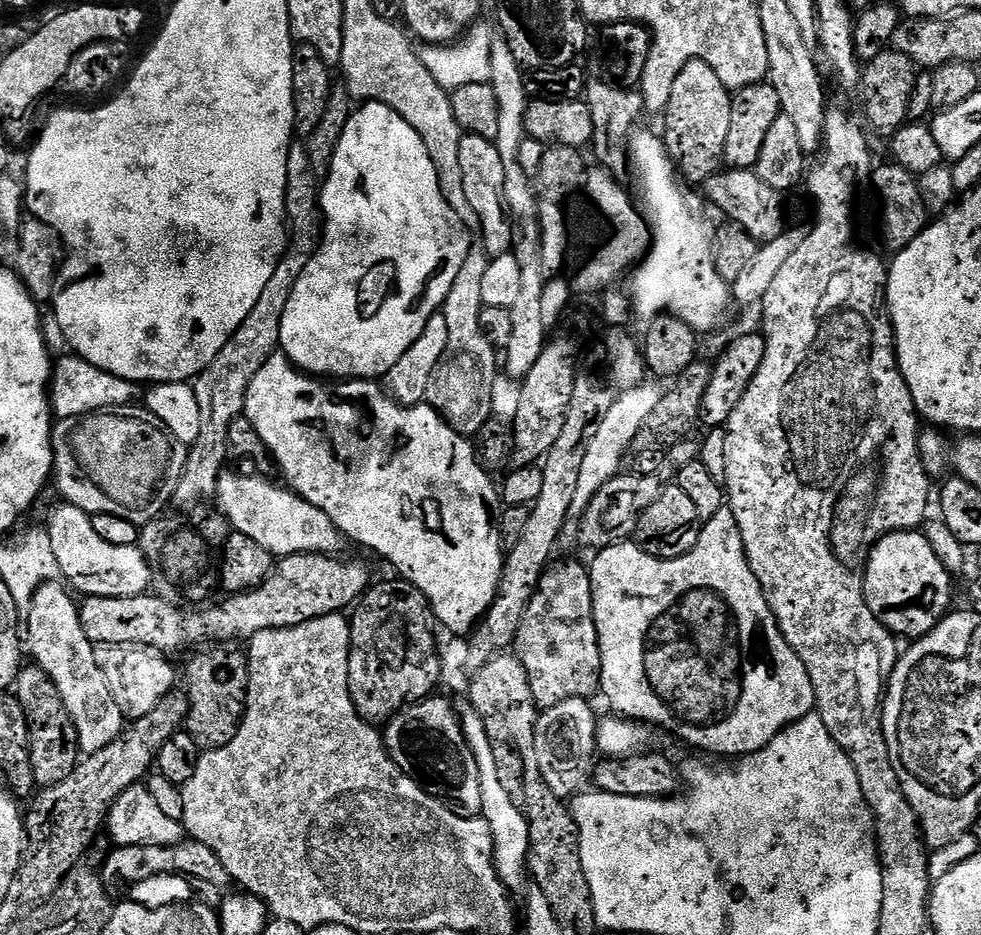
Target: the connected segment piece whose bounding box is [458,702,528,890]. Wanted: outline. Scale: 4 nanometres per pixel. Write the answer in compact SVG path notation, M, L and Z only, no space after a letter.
M464 702L458 708L460 725L464 731L466 742L478 764L478 782L482 782L482 810L480 816L490 826L490 834L494 842L492 858L496 862L496 872L500 881L509 890L520 888L526 881L528 866L528 827L526 818L518 814L514 802L506 795L506 789L498 778L498 765L494 763L494 749L490 747L490 738L486 738L486 728L482 726L482 718L472 708L471 704Z

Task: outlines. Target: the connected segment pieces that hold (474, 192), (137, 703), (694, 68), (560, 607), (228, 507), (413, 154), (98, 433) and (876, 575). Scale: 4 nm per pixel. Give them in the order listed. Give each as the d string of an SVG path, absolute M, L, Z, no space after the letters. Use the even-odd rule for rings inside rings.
M471 134L461 135L458 146L458 158L462 161L462 187L466 189L466 198L470 198L470 206L474 206L474 217L480 220L480 228L484 231L482 247L492 258L509 255L514 248L514 224L505 207L503 194L507 167L498 149L493 141Z
M123 644L122 646L100 646L96 648L98 666L102 674L106 674L106 682L110 682L110 694L114 694L114 702L122 710L122 714L134 721L150 714L168 692L178 684L178 672L172 669L167 655L150 646Z
M692 60L682 66L678 78L674 78L670 102L662 113L662 139L679 175L689 185L703 185L705 180L721 171L730 127L732 97L733 93L722 82L722 78L718 78L718 74L714 74L714 70L710 70L710 66L701 60Z
M558 564L549 567L540 580L534 598L530 598L522 626L518 626L514 645L514 654L518 662L526 666L530 690L534 690L534 702L541 710L558 706L558 702L566 702L570 698L588 700L600 692L602 654L598 638L598 605L594 599L594 580L590 572L580 564Z
M225 470L220 473L215 499L220 500L219 511L223 512L229 525L235 531L246 534L246 538L254 538L254 542L258 542L258 546L270 550L273 557L283 558L307 552L319 552L322 556L339 555L342 552L344 537L334 526L334 522L330 522L330 518L326 518L326 514L322 514L322 510L318 510L318 506L306 502L287 487L279 487L275 488L270 481L263 480L260 476L235 476L231 470Z
M364 102L353 111L348 120L346 130L338 142L338 150L332 159L332 169L323 177L320 193L320 211L322 213L322 235L320 248L310 258L306 270L302 270L302 278L294 286L294 294L290 294L290 302L286 302L286 310L282 314L282 330L280 331L280 348L285 356L300 369L301 372L317 378L335 378L341 380L376 380L387 377L388 372L418 342L418 334L426 330L426 322L437 315L444 307L444 300L450 294L450 286L454 286L454 278L458 278L458 270L462 270L462 262L466 262L470 241L464 229L465 221L454 210L450 210L450 202L442 198L442 190L438 182L438 170L434 170L434 162L426 150L426 142L418 138L418 130L406 122L395 110L385 104Z
M144 406L108 408L101 412L92 412L79 419L66 417L57 419L52 430L52 455L54 457L54 484L67 503L78 506L92 516L98 514L114 514L127 516L130 522L143 526L149 520L161 515L160 483L164 480L164 472L160 467L183 469L186 459L185 445L174 443L172 436L162 427L154 413ZM96 472L108 476L104 480L104 488L96 485Z
M923 531L888 532L872 547L864 568L866 606L887 632L915 642L934 630L953 607L952 580L953 573L934 554L934 546L930 546Z

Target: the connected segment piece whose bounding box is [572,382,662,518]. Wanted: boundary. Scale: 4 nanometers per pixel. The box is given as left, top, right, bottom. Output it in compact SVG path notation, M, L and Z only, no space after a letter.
M659 383L656 384L637 384L613 399L606 418L602 418L602 426L598 426L598 434L594 434L590 446L586 446L586 458L582 461L581 472L578 473L578 490L574 493L573 517L583 516L586 506L590 506L602 486L606 486L615 476L621 475L623 468L620 467L624 464L624 455L633 447L636 436L645 431L647 419L660 402L662 388L659 388Z

